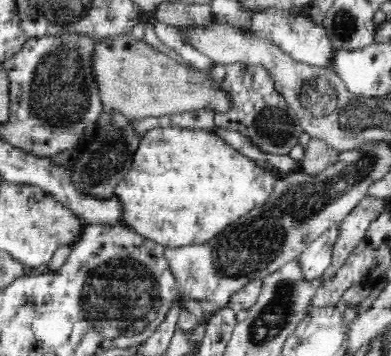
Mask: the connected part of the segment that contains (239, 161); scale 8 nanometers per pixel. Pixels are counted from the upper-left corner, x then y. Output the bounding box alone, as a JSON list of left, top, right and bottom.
[116,127,281,247]

